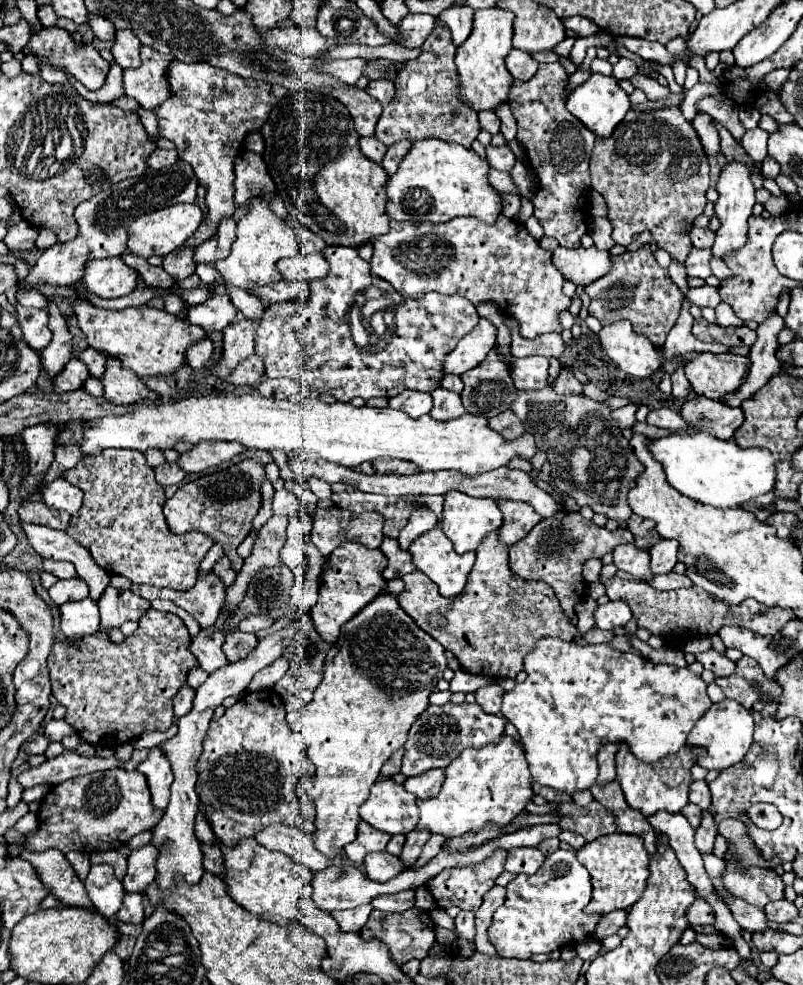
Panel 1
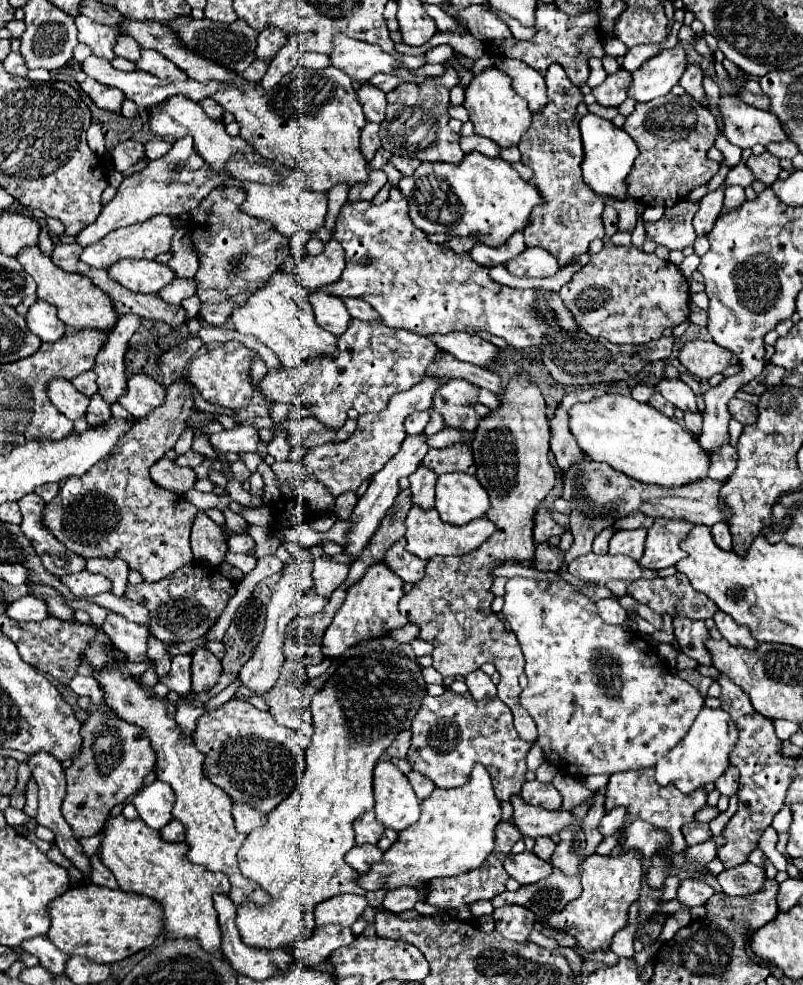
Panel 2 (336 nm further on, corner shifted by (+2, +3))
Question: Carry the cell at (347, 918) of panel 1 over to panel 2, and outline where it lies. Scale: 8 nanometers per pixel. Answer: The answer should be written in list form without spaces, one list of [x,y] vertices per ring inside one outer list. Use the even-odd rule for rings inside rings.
[[[322,925],[322,927],[316,927],[310,939],[296,945],[294,957],[300,959],[306,967],[314,969],[322,961],[326,961],[332,951],[346,947],[352,941],[354,941],[354,935],[350,929],[336,927],[336,925]]]

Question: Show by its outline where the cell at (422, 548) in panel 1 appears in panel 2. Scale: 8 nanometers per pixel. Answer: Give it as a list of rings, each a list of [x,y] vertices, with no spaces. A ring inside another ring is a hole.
[[[412,505],[406,517],[406,547],[408,551],[412,551],[412,555],[418,555],[422,559],[430,559],[434,555],[464,555],[478,549],[488,539],[488,535],[492,535],[492,531],[496,531],[496,527],[486,517],[478,517],[472,523],[458,527],[442,523],[436,509],[422,509],[418,505]]]

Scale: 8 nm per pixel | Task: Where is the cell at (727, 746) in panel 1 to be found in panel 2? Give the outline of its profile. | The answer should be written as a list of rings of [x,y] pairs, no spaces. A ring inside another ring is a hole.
[[[704,705],[700,715],[694,719],[688,735],[672,751],[668,751],[668,761],[660,759],[656,763],[656,783],[674,783],[676,787],[680,787],[682,793],[692,793],[706,783],[714,783],[722,775],[724,767],[728,767],[728,757],[736,739],[738,731],[730,715],[722,709],[710,709]]]

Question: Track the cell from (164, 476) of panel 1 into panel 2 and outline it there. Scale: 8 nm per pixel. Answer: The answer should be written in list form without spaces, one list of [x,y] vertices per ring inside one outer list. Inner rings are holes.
[[[188,451],[188,453],[176,457],[176,465],[180,465],[180,467],[196,467],[202,461],[204,461],[204,455],[200,455],[196,451]]]

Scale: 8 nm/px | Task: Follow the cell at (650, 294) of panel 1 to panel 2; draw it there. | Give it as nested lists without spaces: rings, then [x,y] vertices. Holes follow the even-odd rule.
[[[608,239],[604,249],[592,255],[592,261],[560,289],[560,297],[580,329],[612,343],[642,345],[660,339],[664,329],[688,321],[690,313],[688,281],[674,263],[662,261],[654,253],[644,253],[634,245],[614,245]]]

